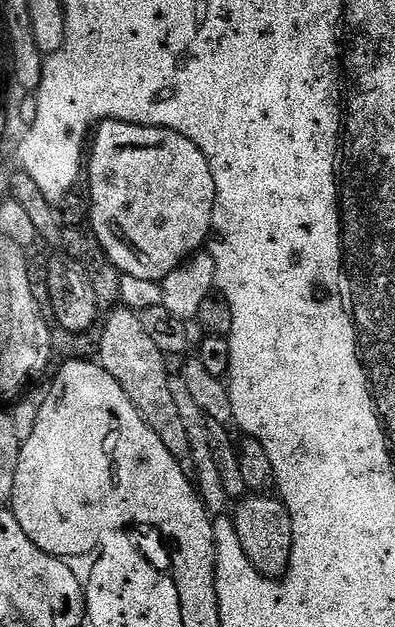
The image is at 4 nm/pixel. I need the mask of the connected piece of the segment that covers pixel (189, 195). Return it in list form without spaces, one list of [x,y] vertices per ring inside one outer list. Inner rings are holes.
[[[105,126],[103,132],[107,136],[117,136],[117,140],[123,144],[123,152],[119,150],[113,150],[111,146],[111,140],[107,138],[101,138],[99,140],[99,146],[95,150],[95,161],[93,161],[93,168],[91,168],[92,177],[92,194],[94,194],[94,218],[95,218],[95,230],[99,230],[104,239],[112,244],[122,244],[123,250],[123,260],[116,261],[116,269],[118,273],[128,274],[131,277],[136,277],[137,280],[147,280],[155,283],[162,283],[164,278],[169,277],[169,275],[176,273],[180,269],[179,266],[199,245],[204,245],[205,242],[205,223],[208,221],[209,214],[205,209],[205,202],[203,206],[203,190],[199,187],[199,182],[206,183],[209,178],[209,171],[207,168],[207,161],[203,159],[203,153],[198,150],[195,145],[192,144],[189,139],[185,136],[181,136],[177,132],[172,130],[167,130],[164,134],[159,134],[159,130],[135,130],[134,126]],[[111,164],[125,164],[125,172],[117,172],[117,192],[109,186],[111,178],[109,178],[109,170],[111,170]]]

